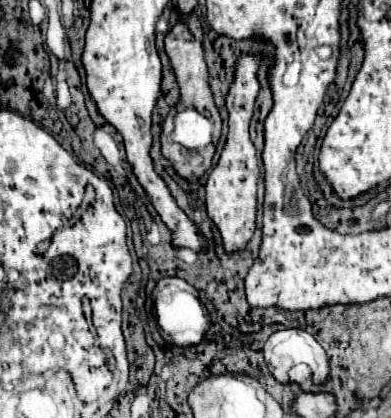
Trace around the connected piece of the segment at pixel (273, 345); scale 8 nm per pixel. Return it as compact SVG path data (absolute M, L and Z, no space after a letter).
M296 328L274 332L264 344L264 358L270 374L282 384L288 384L288 372L296 364L308 364L314 382L324 382L330 370L320 342L312 334Z

